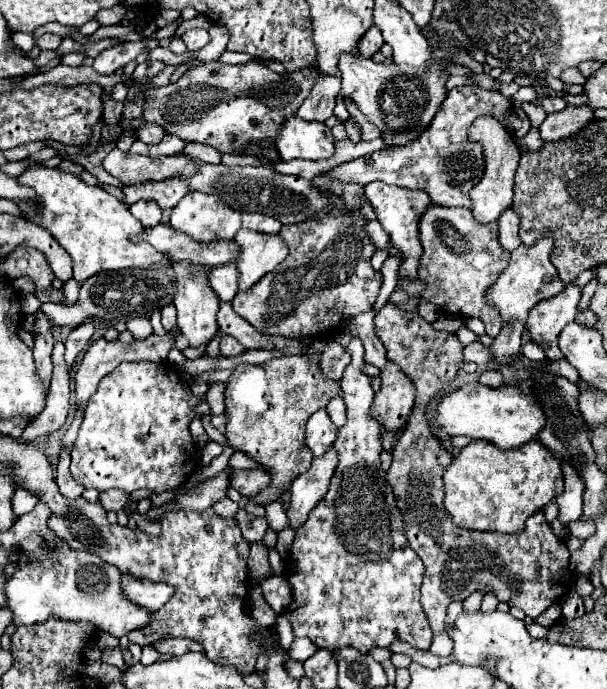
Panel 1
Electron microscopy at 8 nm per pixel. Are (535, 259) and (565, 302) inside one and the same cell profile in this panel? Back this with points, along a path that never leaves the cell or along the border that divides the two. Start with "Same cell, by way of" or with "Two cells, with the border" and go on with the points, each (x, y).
Two cells, with the border (524, 323), (526, 323), (527, 318), (530, 316), (530, 311), (539, 302), (554, 298), (557, 294), (563, 292), (566, 283)

